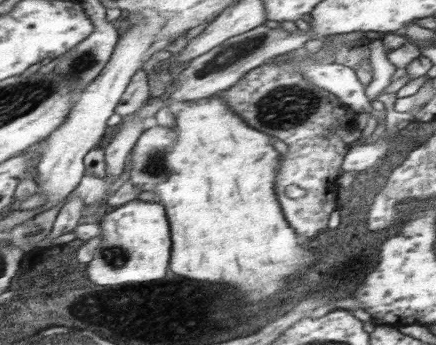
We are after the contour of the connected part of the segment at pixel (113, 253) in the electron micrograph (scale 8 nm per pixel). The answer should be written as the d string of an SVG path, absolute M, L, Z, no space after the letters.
M138 199L106 209L97 223L101 230L99 248L87 263L87 276L97 286L137 284L165 276L171 260L171 225L164 205Z

